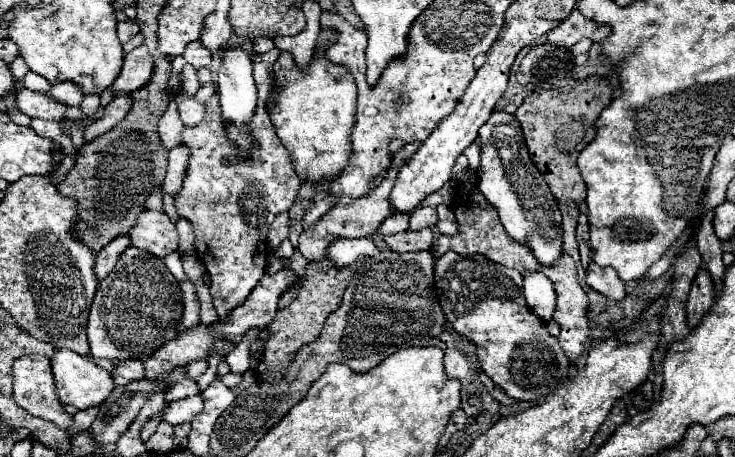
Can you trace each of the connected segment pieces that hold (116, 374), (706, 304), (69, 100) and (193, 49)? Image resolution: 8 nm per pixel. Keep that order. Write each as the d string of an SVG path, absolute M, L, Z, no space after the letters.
M118 360L112 370L114 384L128 384L130 380L144 378L142 360Z
M702 268L692 284L692 290L690 290L690 296L688 296L688 326L694 328L704 312L710 308L710 304L714 304L714 282L712 282L712 276L706 268Z
M70 82L54 84L50 88L50 96L54 96L58 102L64 102L68 106L80 106L80 102L84 100L82 88L78 88L76 84L70 84Z
M194 40L192 44L186 46L184 58L186 58L186 62L190 62L194 68L200 68L200 66L208 66L208 64L210 64L210 52L204 48L204 44L202 44L200 40Z

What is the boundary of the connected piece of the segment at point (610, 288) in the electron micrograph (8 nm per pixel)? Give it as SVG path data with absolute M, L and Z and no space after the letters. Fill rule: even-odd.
M592 262L586 270L586 282L590 288L598 290L606 298L622 300L626 296L626 286L612 268L600 268Z

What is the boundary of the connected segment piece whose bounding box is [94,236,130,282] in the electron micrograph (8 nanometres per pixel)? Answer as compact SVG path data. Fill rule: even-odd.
M118 236L114 238L108 246L104 246L98 254L96 254L96 266L94 266L94 272L96 272L96 280L102 282L108 272L114 268L118 256L126 250L126 246L130 244L130 238L128 236Z

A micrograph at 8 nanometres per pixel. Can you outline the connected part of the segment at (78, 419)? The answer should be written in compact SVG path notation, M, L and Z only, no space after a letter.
M98 406L86 408L86 410L78 410L78 412L74 414L74 426L70 428L70 436L74 436L76 432L80 432L80 428L82 428L82 430L84 430L84 428L90 428L90 424L96 420L96 416L98 416Z

